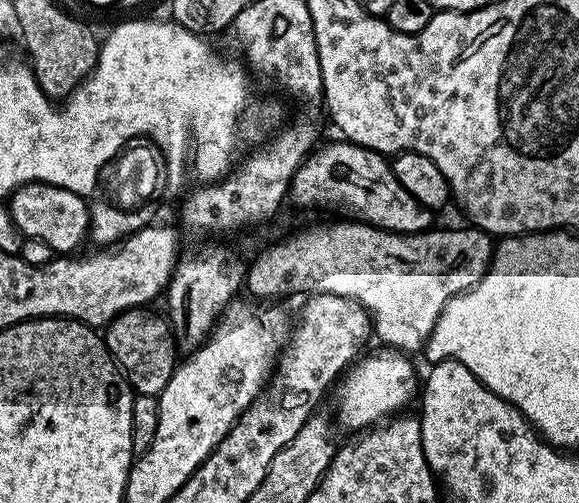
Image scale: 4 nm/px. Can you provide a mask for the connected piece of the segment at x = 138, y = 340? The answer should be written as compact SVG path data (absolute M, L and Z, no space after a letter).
M144 307L123 311L108 324L102 338L113 359L124 372L136 395L160 396L178 366L178 344L169 320Z

